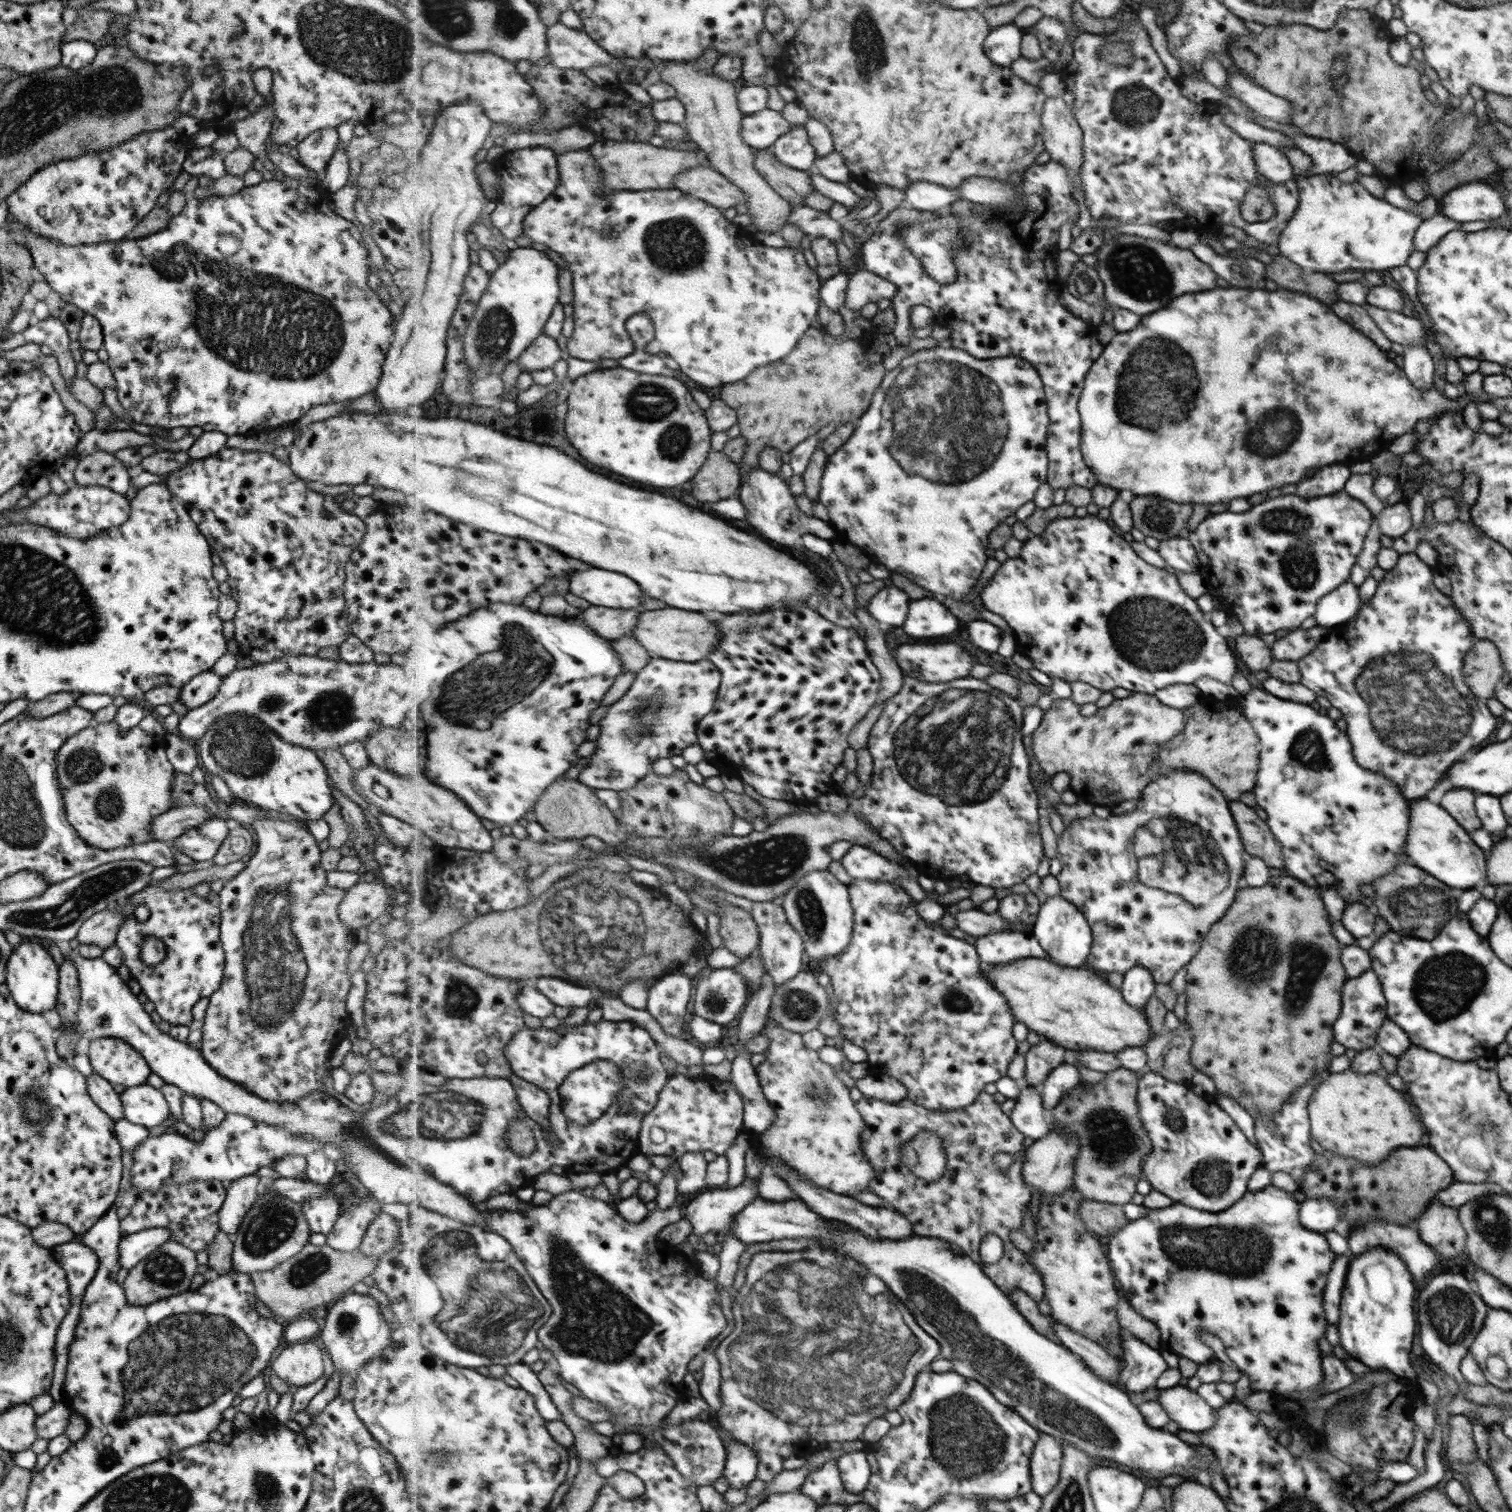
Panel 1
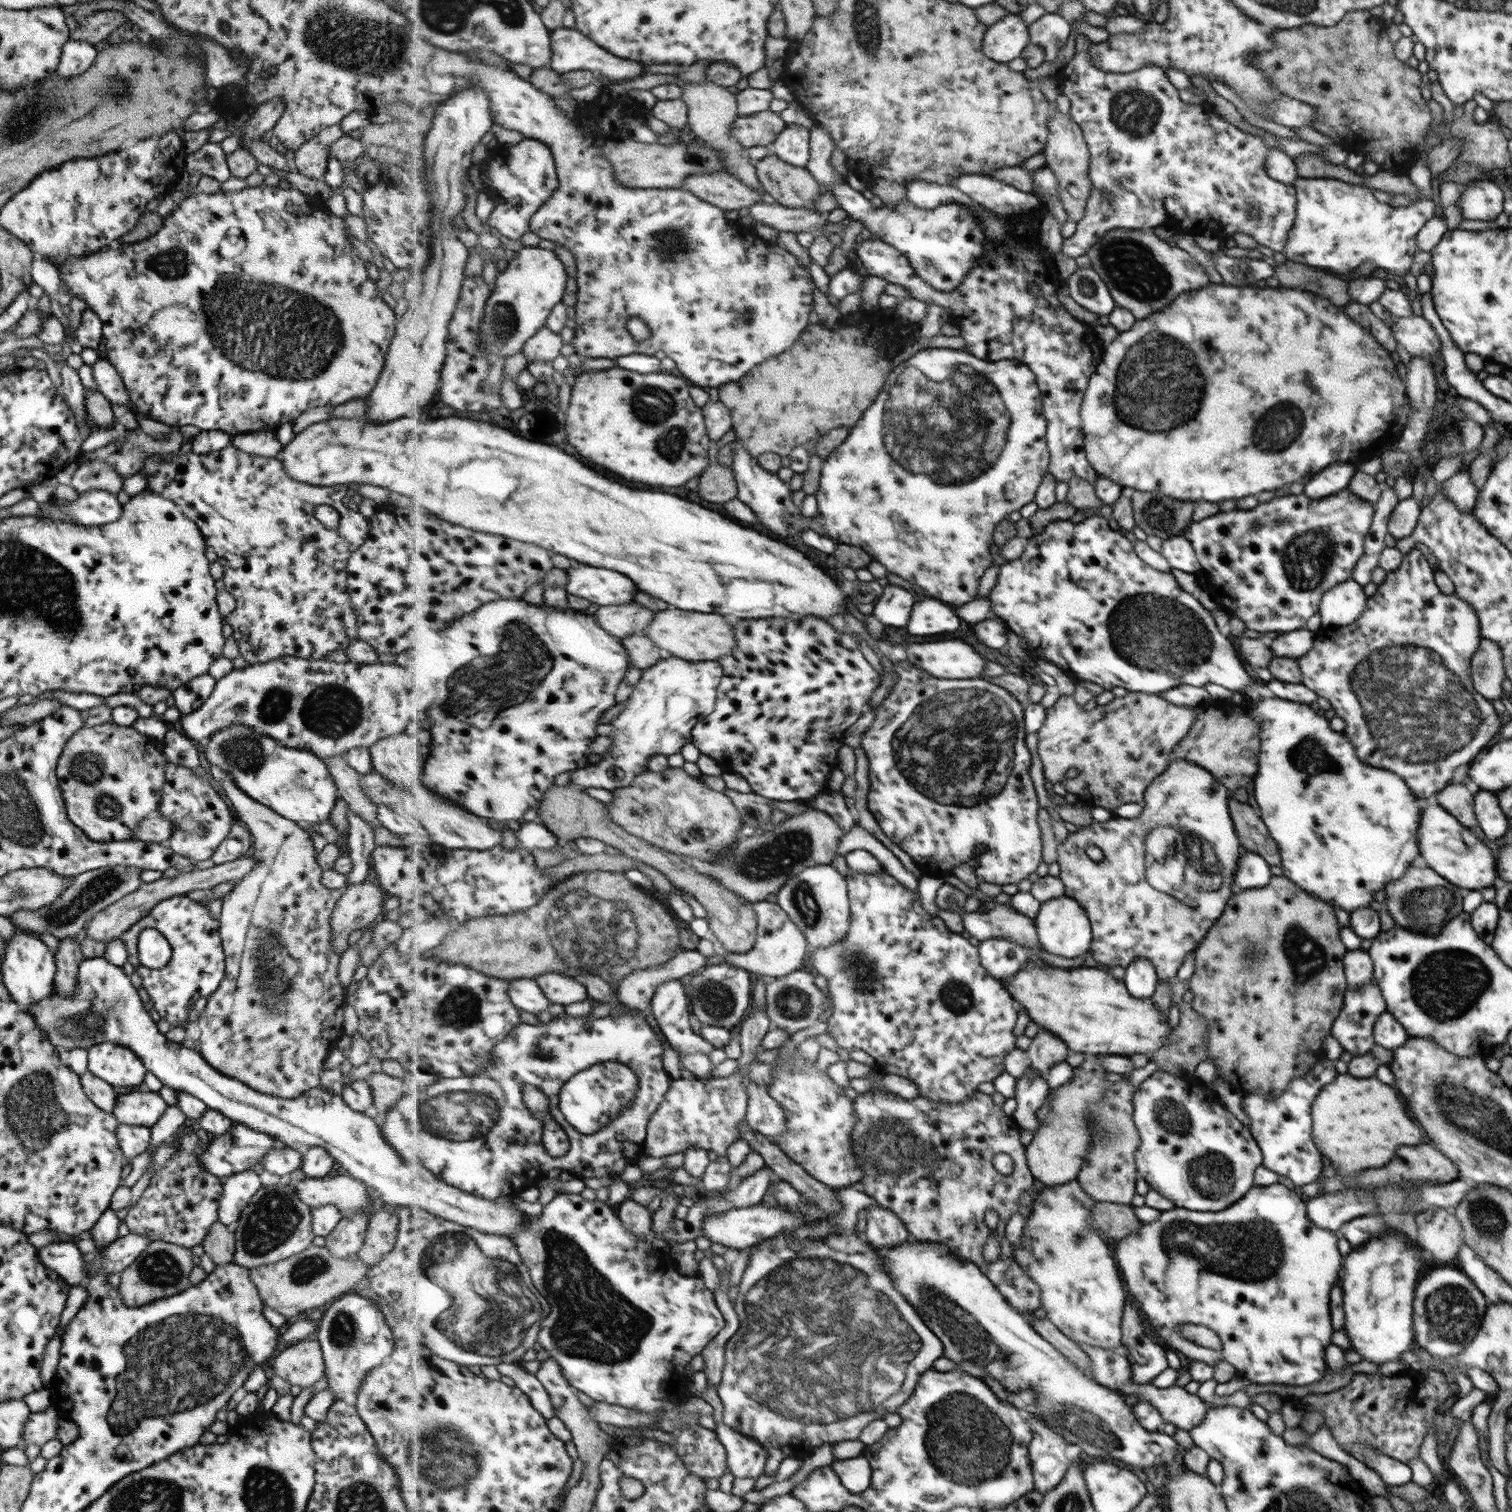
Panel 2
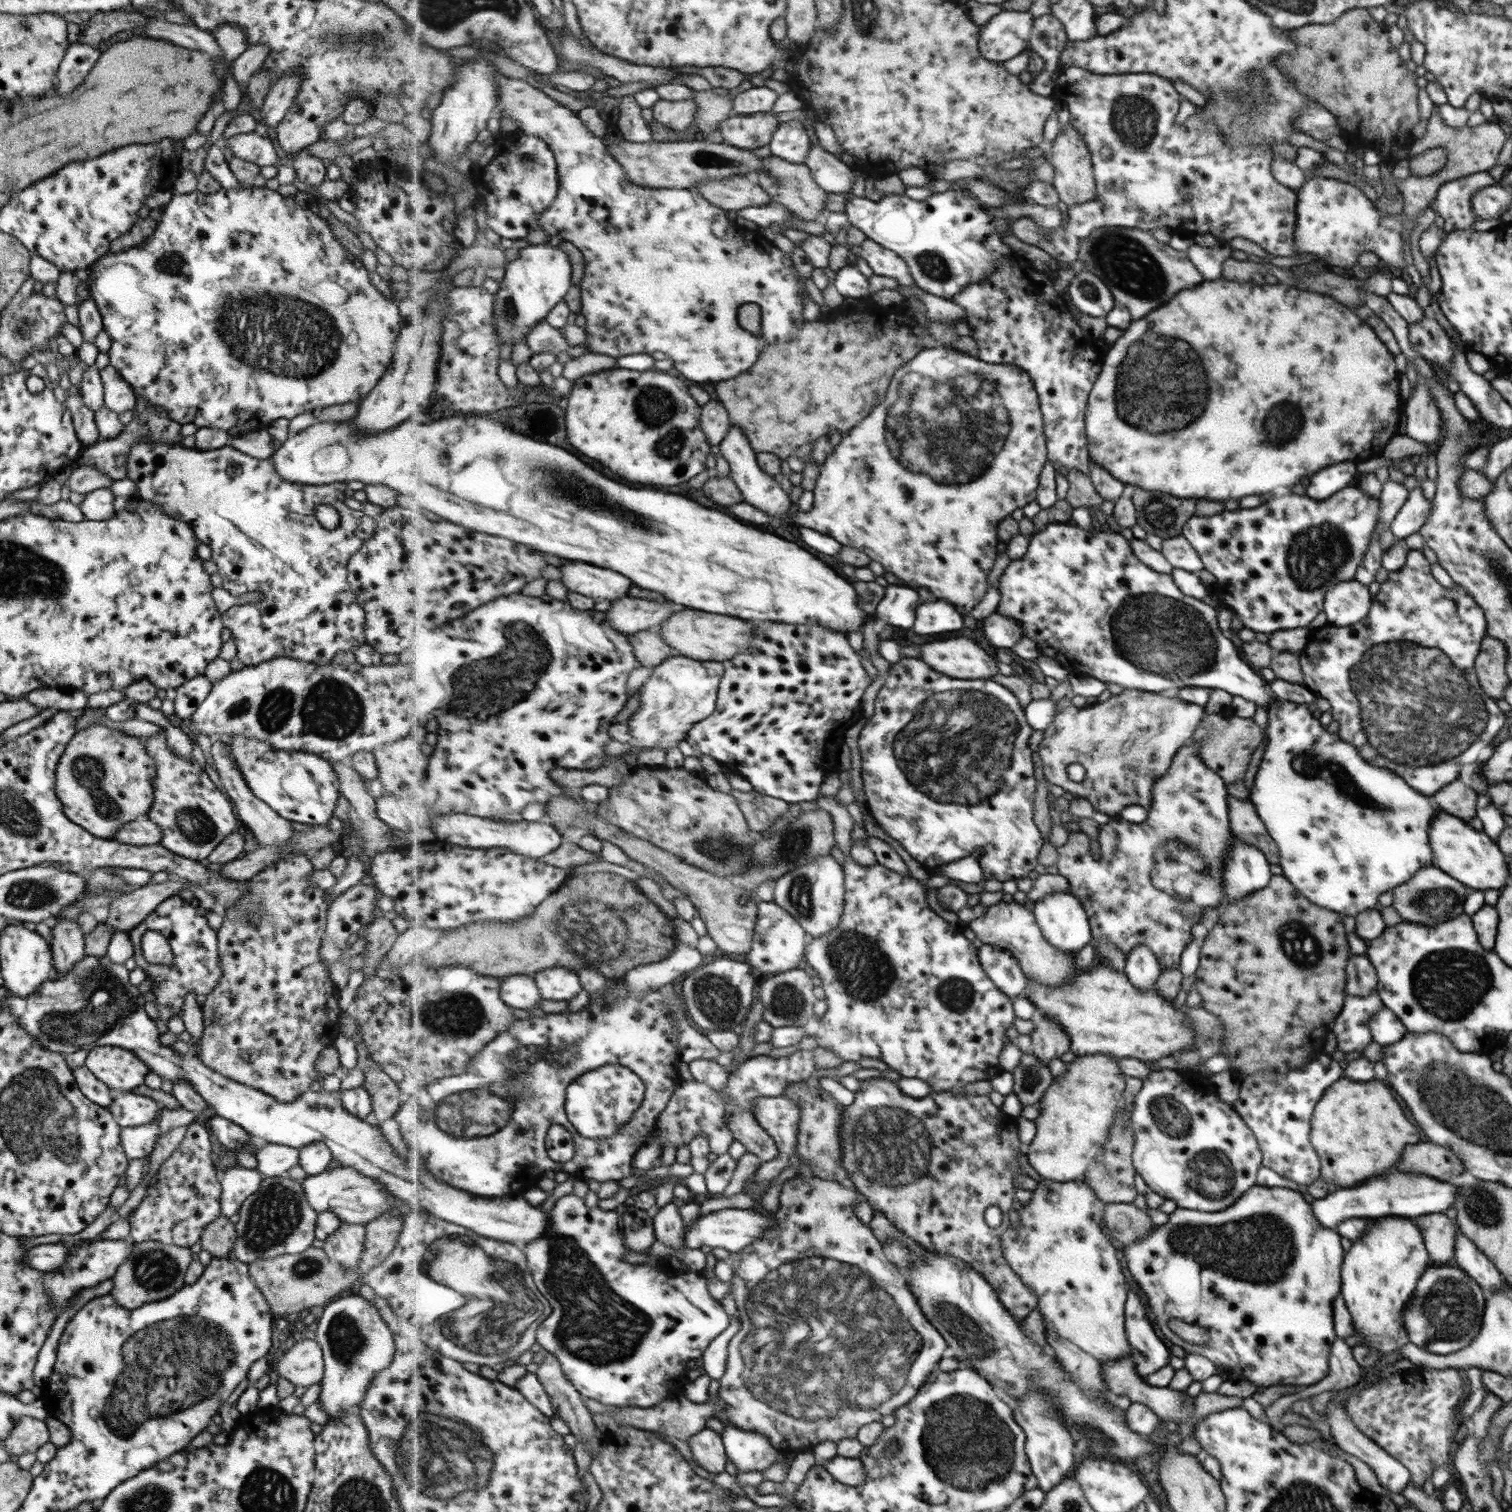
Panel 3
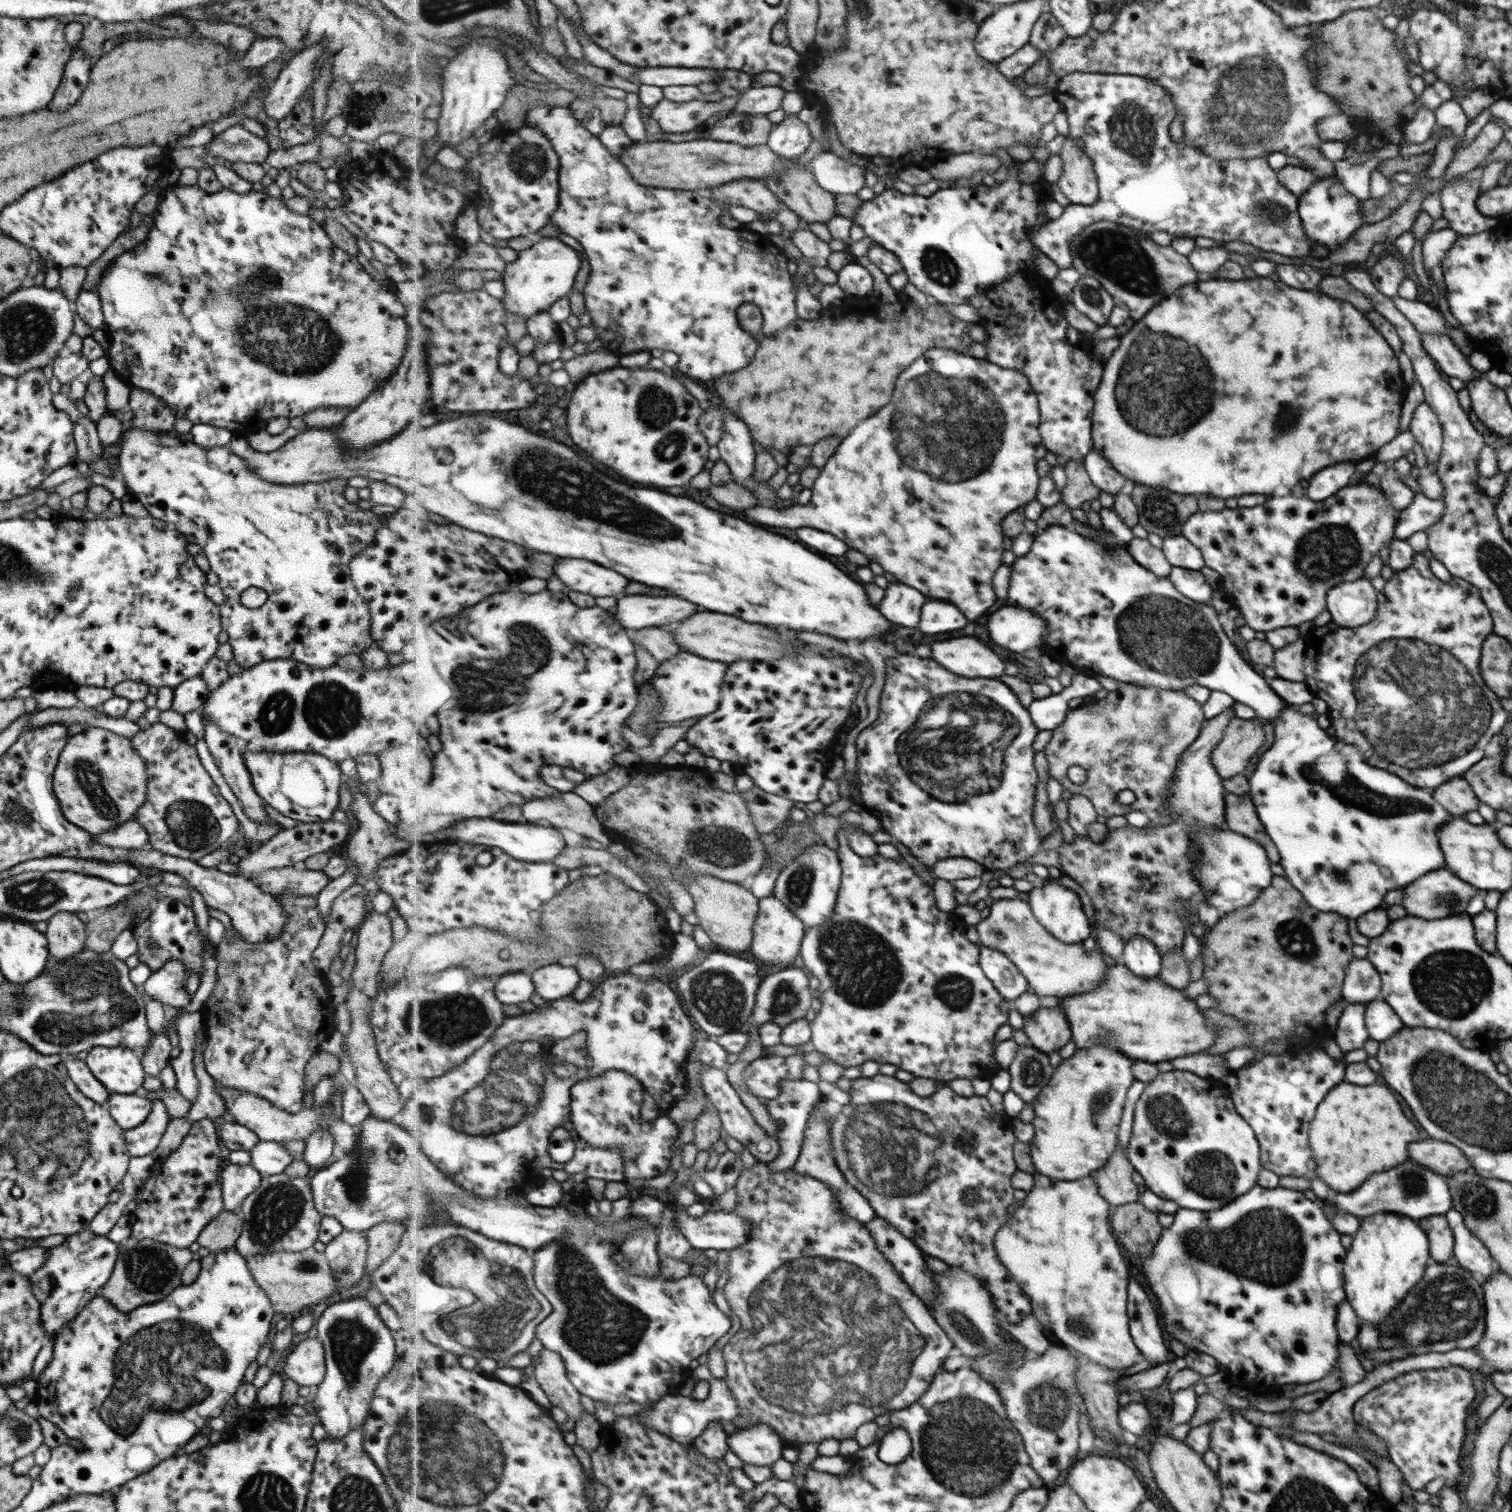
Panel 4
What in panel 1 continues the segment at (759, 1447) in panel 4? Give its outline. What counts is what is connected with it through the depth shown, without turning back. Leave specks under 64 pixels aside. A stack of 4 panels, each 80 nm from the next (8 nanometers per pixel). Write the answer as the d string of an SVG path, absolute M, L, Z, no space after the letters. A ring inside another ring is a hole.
M709 1419L713 1428L719 1431L724 1445L728 1449L728 1459L724 1478L729 1488L742 1489L758 1479L759 1457L753 1448L743 1444L740 1440L732 1439L732 1434L722 1429L720 1421Z

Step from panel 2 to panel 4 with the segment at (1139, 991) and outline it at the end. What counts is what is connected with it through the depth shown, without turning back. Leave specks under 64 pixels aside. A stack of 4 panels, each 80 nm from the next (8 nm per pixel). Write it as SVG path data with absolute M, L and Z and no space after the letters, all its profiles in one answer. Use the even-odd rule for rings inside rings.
M1135 935L1122 943L1122 964L1135 976L1150 979L1158 977L1160 954L1156 946L1144 936Z

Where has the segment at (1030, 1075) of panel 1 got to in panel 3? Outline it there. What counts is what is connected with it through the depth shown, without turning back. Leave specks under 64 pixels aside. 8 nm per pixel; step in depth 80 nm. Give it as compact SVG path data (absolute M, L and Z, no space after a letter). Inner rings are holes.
M1041 1014L1035 1018L1035 1028L1032 1032L1033 1053L1047 1064L1053 1059L1059 1059L1071 1049L1071 1037L1060 1022L1053 1017Z

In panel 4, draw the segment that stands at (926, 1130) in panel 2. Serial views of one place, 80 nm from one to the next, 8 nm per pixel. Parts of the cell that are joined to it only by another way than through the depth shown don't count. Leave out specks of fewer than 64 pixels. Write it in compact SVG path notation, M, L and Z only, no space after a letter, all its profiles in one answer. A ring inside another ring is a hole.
M876 1074L873 1077L858 1077L853 1079L852 1089L849 1094L851 1097L849 1103L842 1106L842 1111L838 1113L832 1128L829 1129L835 1162L837 1168L843 1172L845 1179L867 1197L867 1200L869 1200L879 1217L888 1220L894 1227L897 1227L897 1230L900 1230L903 1236L907 1236L909 1240L913 1240L926 1254L944 1261L948 1266L960 1266L973 1274L973 1276L976 1276L982 1282L982 1285L992 1294L995 1306L999 1312L1005 1314L1010 1323L1017 1324L1021 1320L1025 1320L1033 1312L1032 1300L1019 1286L1019 1283L1014 1279L1014 1276L1012 1276L1006 1265L1003 1264L1003 1261L1000 1260L997 1248L995 1248L995 1238L999 1230L1001 1230L1000 1228L1009 1220L1009 1208L1018 1204L1015 1199L1015 1188L1011 1184L1013 1174L1019 1170L1017 1168L1017 1162L1013 1158L1013 1146L1017 1142L1015 1132L1013 1132L1013 1122L1007 1122L1005 1116L997 1114L995 1108L989 1104L989 1100L985 1096L963 1097L949 1086L941 1087L935 1095L929 1097L917 1096L917 1093L911 1090L909 1083L901 1082L901 1080L893 1077L893 1075ZM971 1191L976 1192L979 1201L972 1202L972 1204L964 1204L963 1199Z

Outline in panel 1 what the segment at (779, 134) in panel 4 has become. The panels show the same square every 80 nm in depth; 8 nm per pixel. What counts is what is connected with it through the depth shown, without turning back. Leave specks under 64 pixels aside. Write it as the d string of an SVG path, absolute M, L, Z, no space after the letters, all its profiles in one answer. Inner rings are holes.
M797 126L783 134L769 149L770 152L789 168L811 172L818 154L807 136L805 126Z

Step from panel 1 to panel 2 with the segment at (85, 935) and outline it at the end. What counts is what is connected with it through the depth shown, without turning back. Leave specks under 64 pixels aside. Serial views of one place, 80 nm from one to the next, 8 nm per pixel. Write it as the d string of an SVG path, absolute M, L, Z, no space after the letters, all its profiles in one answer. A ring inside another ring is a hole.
M253 856L247 858L241 857L231 862L213 865L211 868L202 870L193 868L191 871L187 870L173 877L161 877L150 883L141 883L141 886L139 886L137 890L131 892L131 894L119 898L116 902L109 904L109 906L106 906L103 910L95 913L92 918L85 923L87 927L87 929L85 929L86 937L93 937L105 944L108 940L119 939L123 932L149 913L159 901L173 896L186 895L186 892L195 889L208 891L220 882L236 882L247 875L255 866L255 863L256 860Z

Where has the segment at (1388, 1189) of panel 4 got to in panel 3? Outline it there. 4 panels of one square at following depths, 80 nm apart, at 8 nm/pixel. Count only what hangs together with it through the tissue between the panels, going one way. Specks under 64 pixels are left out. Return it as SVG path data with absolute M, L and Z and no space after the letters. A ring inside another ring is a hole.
M1389 1172L1387 1176L1375 1175L1369 1180L1356 1184L1353 1187L1341 1188L1327 1193L1323 1198L1314 1199L1314 1215L1327 1228L1334 1229L1341 1220L1350 1218L1382 1218L1404 1217L1414 1220L1416 1217L1445 1213L1451 1203L1457 1198L1458 1187L1447 1181L1435 1180L1423 1174L1409 1174L1409 1172Z

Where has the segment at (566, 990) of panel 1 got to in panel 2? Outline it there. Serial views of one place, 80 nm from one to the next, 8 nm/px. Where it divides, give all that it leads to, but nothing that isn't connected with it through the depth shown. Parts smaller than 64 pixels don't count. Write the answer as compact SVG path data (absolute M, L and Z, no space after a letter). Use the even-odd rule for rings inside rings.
M550 972L536 978L538 985L552 1003L566 1007L590 996L584 981L571 975Z

